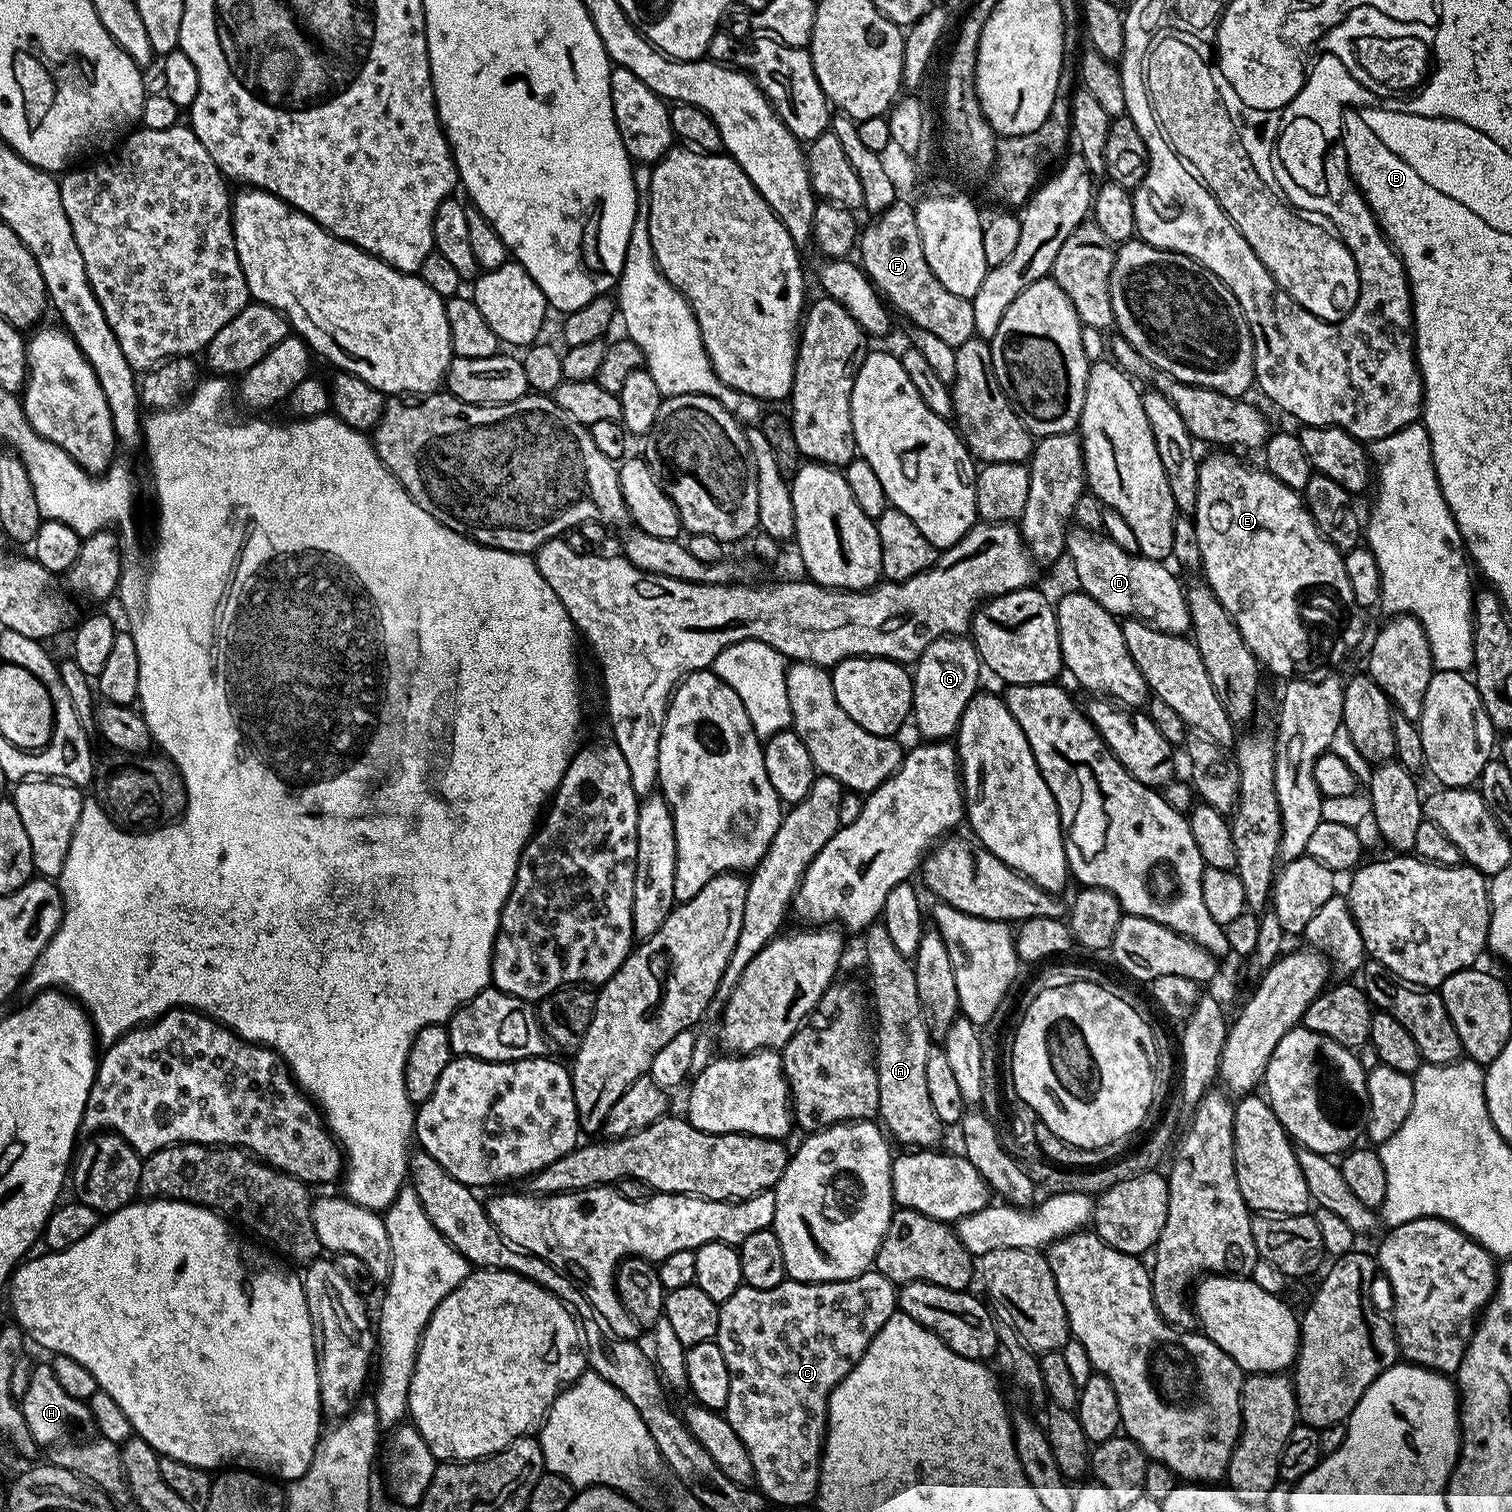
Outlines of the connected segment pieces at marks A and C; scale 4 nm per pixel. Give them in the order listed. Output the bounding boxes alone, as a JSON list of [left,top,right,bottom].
[[862,922,946,1150],[715,1270,898,1508]]

